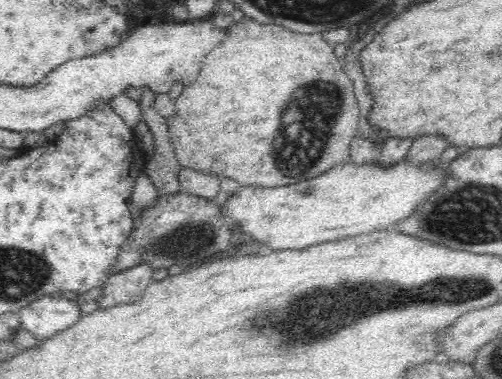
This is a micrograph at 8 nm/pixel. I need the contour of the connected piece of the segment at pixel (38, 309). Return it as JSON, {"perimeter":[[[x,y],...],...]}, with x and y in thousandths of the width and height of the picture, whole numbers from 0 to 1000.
{"perimeter":[[[110,778],[80,784],[36,821],[42,863],[76,897],[104,889],[159,842],[159,805]]]}

